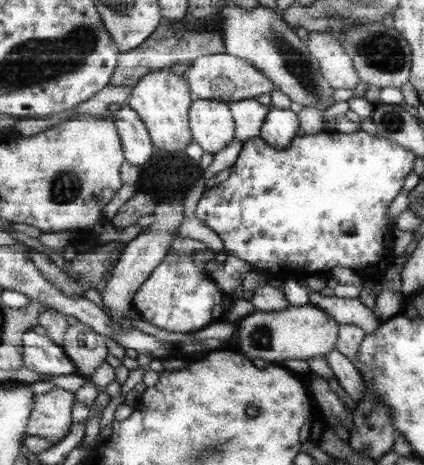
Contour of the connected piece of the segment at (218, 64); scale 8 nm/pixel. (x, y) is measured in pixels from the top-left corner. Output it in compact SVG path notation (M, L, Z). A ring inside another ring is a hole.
M226 53L202 55L191 61L188 70L183 74L188 80L194 98L236 102L256 98L260 94L268 94L277 85L260 69L254 68L249 60L244 60Z

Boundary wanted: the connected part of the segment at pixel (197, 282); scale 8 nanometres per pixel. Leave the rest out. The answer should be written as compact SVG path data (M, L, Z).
M170 248L169 254L162 259L152 275L142 283L140 290L133 298L133 308L143 320L170 332L194 333L194 330L206 328L214 316L212 308L222 304L224 292L202 271L194 259L188 255L179 255Z

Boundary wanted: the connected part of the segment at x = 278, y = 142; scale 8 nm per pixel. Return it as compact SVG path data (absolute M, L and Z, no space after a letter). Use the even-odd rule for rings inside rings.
M270 108L260 136L277 149L285 149L292 144L298 134L299 125L300 117L297 115L296 108Z

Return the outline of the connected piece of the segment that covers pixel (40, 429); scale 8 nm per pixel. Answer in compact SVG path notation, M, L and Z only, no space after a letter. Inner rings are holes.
M54 387L47 394L38 394L34 396L33 413L30 415L28 435L39 436L50 442L50 448L56 446L58 442L62 442L68 436L72 421L72 407L76 400L76 394Z

